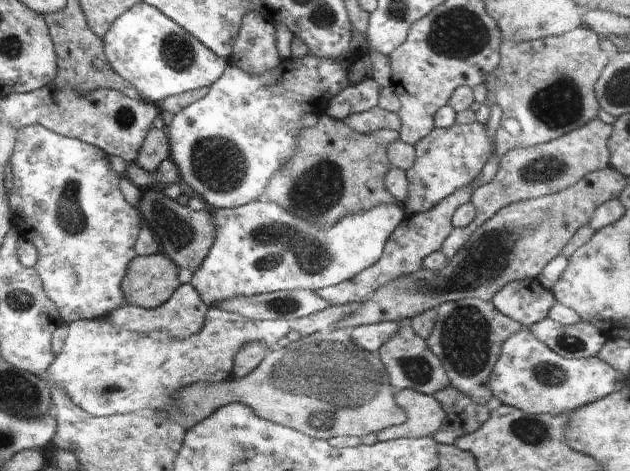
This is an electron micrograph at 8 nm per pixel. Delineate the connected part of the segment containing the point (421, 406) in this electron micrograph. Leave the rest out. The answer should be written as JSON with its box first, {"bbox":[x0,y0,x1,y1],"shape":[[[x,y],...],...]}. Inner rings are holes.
{"bbox":[378,389,446,442],"shape":[[[404,389],[396,391],[394,399],[395,403],[407,413],[407,421],[404,424],[378,431],[379,442],[433,436],[443,425],[446,413],[433,395]]]}

